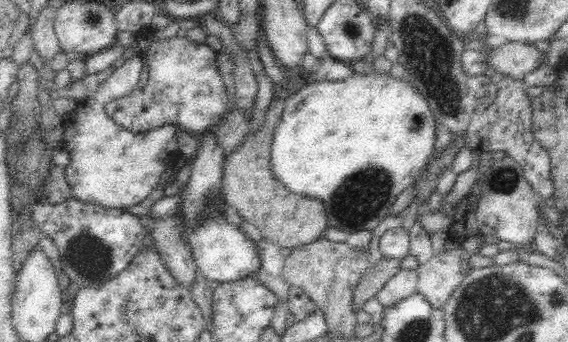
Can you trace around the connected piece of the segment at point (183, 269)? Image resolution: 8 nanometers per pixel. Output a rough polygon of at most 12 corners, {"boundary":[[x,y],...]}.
{"boundary":[[177,217],[147,224],[179,285],[191,290],[198,266]]}

